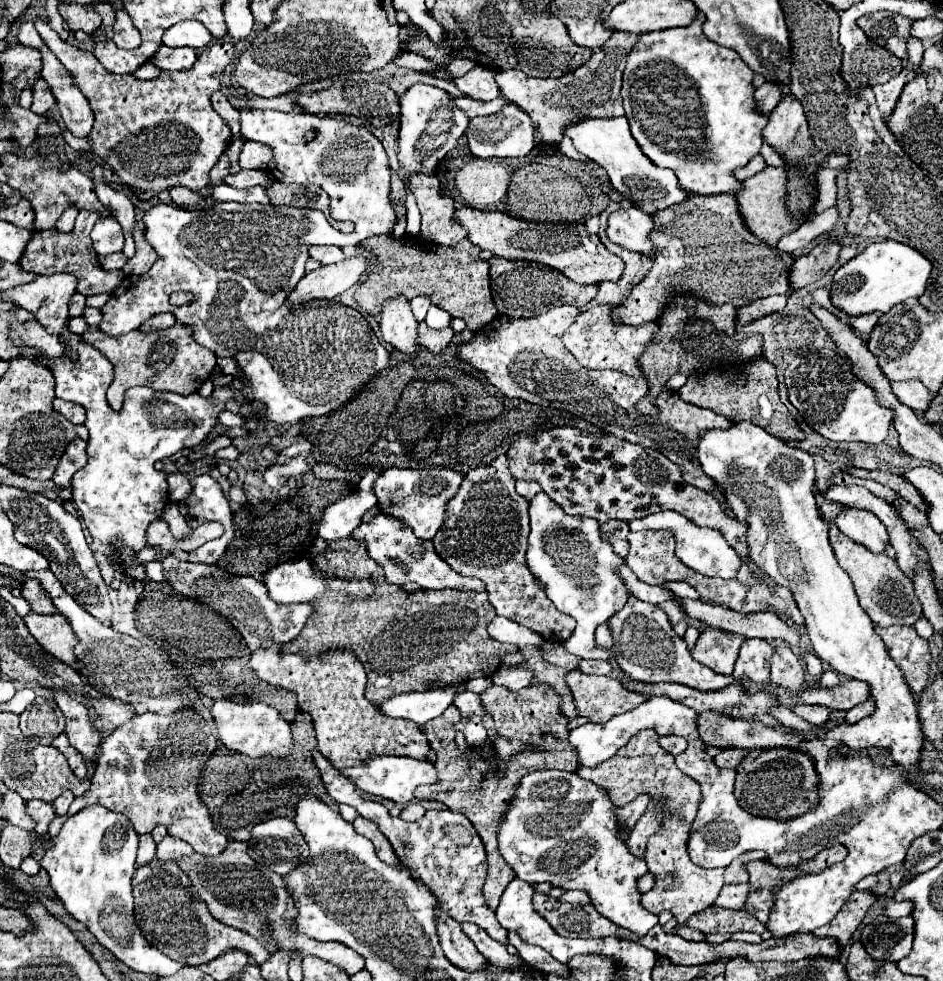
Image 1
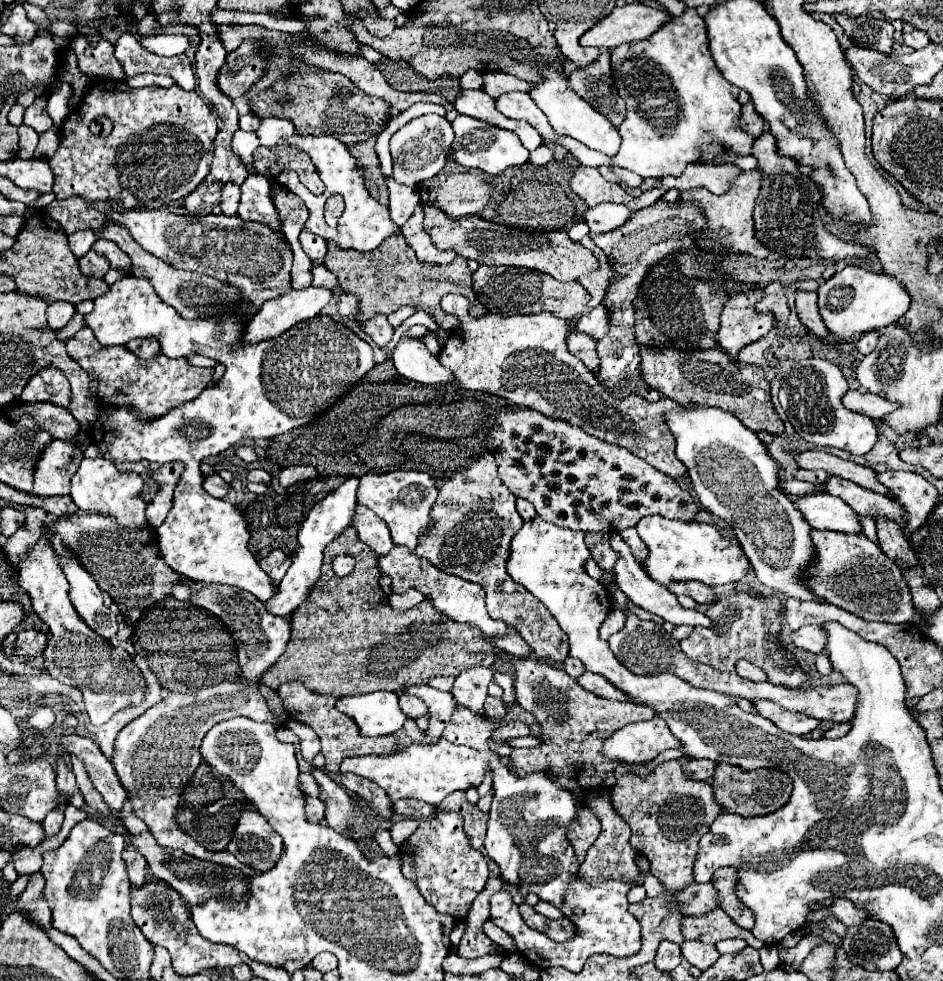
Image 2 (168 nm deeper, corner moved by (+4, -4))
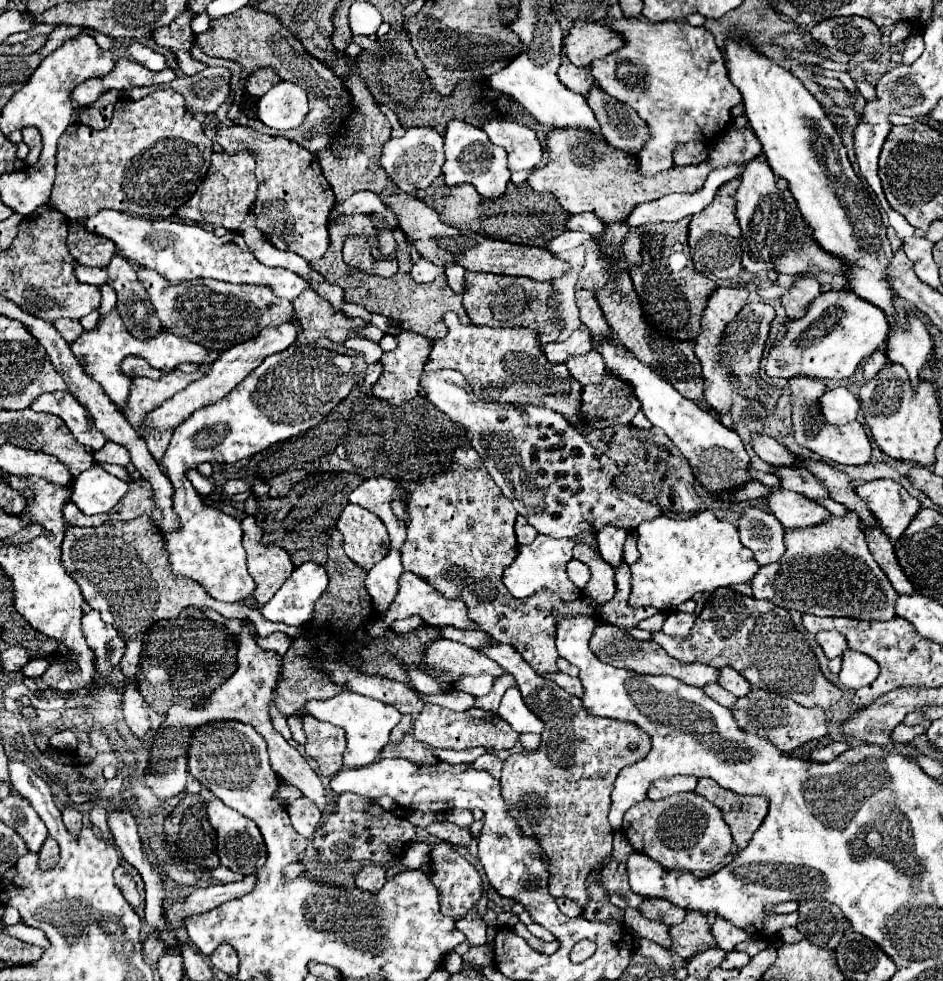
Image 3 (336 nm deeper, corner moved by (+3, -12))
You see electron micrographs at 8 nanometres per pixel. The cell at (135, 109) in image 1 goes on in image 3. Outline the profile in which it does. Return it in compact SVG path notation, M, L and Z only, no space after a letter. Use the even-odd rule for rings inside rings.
M155 90L141 100L121 98L115 104L113 122L107 130L89 130L83 124L71 124L59 138L57 178L49 198L49 206L63 212L69 220L89 218L103 208L123 210L145 218L169 218L185 204L211 164L213 142L205 136L203 124L187 110L183 96L175 90Z

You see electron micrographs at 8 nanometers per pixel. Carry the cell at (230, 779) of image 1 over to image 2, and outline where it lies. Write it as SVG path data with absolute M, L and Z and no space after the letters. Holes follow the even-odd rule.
M200 764L190 782L186 784L186 788L182 790L180 802L176 806L176 822L200 846L212 852L220 852L228 846L232 838L232 828L236 826L238 820L238 812L244 810L246 806L248 802L240 796L238 788L232 788L228 780L224 780L224 776L216 776L216 772L208 768L208 764Z

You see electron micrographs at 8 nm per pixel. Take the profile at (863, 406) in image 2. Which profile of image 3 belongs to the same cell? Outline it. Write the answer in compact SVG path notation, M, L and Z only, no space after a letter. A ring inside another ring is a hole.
M833 388L819 398L823 416L829 424L843 426L859 416L859 400L847 388Z

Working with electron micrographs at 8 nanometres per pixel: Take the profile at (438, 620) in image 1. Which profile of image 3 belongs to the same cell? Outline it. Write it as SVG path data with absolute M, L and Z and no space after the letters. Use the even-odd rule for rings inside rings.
M337 530L329 532L327 552L329 558L325 562L325 570L329 576L329 586L319 596L313 610L313 618L303 626L305 636L293 638L289 650L283 656L281 684L277 686L273 698L275 708L285 716L293 716L293 712L297 712L297 708L303 708L309 700L329 700L349 690L345 686L333 684L333 680L329 680L329 674L317 668L317 662L321 660L353 664L359 672L365 672L367 676L381 676L409 686L411 678L407 674L407 668L411 666L437 678L437 672L433 672L433 668L423 662L423 656L425 648L433 644L433 640L439 640L441 632L437 632L437 628L433 626L423 624L419 630L407 634L385 630L381 638L369 638L369 626L373 626L373 600L365 588L367 570L363 570L359 564L353 564L353 560L345 556L343 536Z

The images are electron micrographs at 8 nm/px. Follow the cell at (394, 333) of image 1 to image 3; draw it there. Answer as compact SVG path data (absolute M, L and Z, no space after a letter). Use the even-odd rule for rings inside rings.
M423 370L421 386L431 404L451 416L451 420L463 424L469 442L485 460L495 484L539 534L573 538L583 532L597 534L605 524L635 530L641 522L667 514L661 512L657 504L649 504L649 500L641 500L641 496L613 486L617 464L613 464L613 460L609 460L599 448L593 448L561 414L539 406L515 408L513 404L469 400L467 380L455 370ZM527 488L541 496L543 510L527 508Z

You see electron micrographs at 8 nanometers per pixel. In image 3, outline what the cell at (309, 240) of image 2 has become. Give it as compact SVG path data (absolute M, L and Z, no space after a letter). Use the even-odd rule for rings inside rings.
M221 128L217 132L217 142L225 152L237 152L247 148L257 160L257 200L253 210L257 214L257 228L281 250L293 250L307 262L319 260L329 248L327 232L327 212L335 204L333 190L323 176L319 160L315 154L307 152L293 140L283 136L267 136L253 128Z

